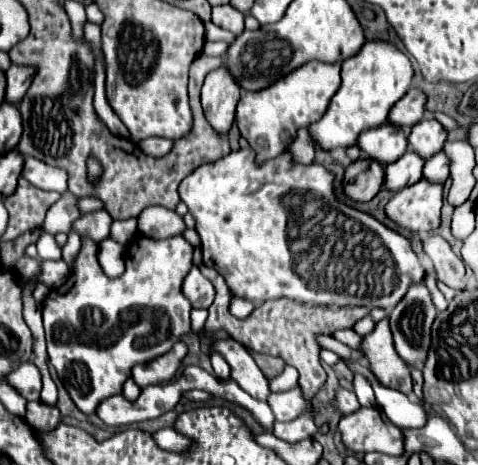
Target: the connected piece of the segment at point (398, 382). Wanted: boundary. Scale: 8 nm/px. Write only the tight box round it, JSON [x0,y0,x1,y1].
[361,317,413,393]

